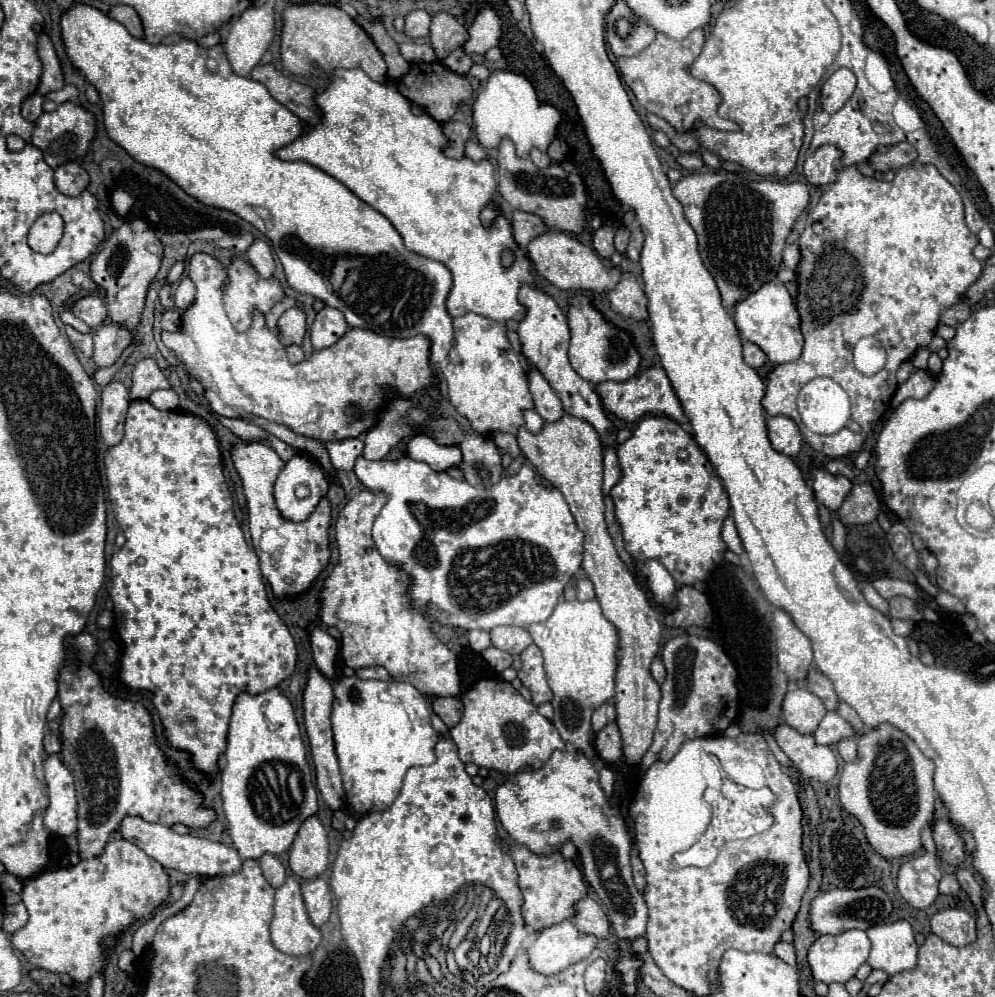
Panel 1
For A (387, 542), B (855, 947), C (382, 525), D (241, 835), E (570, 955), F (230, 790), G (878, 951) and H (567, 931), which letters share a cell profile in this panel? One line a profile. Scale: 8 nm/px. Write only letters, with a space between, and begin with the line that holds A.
A C
B
D F
E H
G

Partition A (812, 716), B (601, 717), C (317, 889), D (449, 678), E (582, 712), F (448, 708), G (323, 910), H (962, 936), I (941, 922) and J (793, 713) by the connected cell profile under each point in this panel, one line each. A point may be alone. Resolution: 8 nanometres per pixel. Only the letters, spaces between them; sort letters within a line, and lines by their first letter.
A J
B
C G
D
E
F
H I

